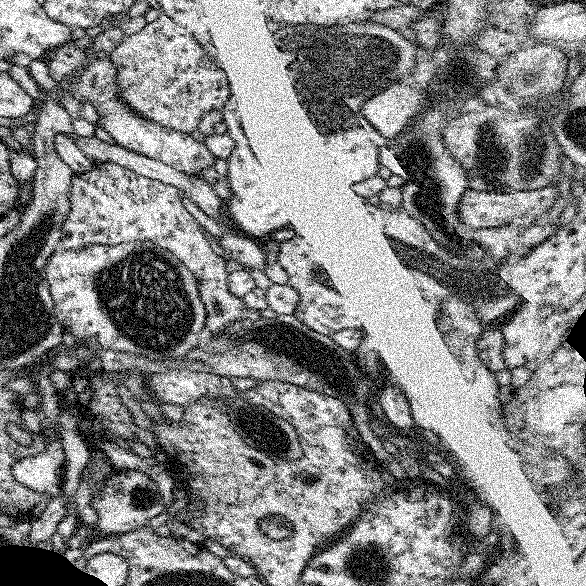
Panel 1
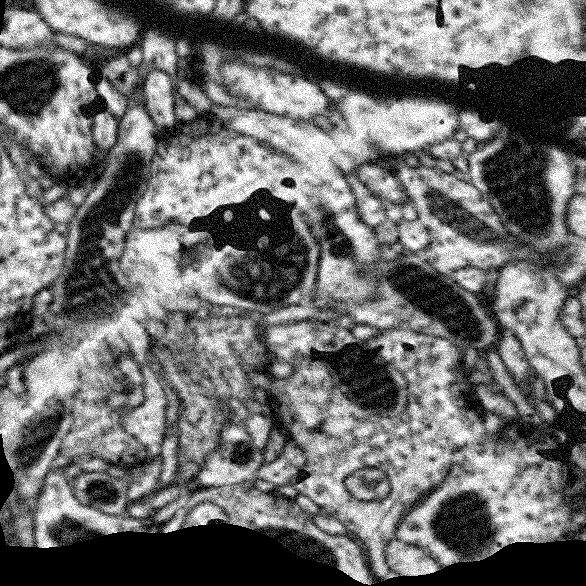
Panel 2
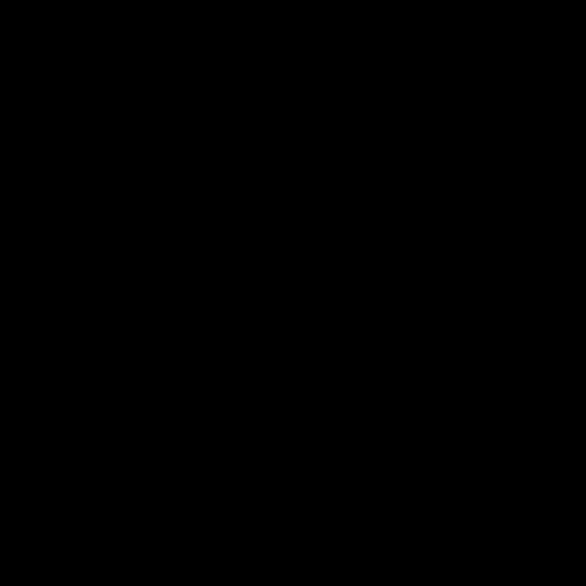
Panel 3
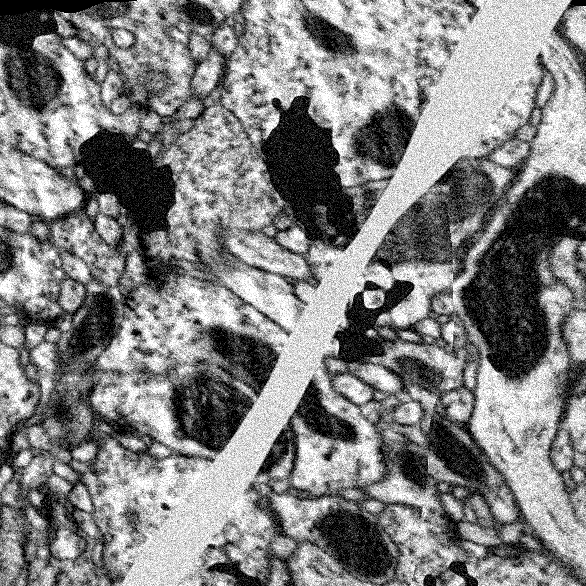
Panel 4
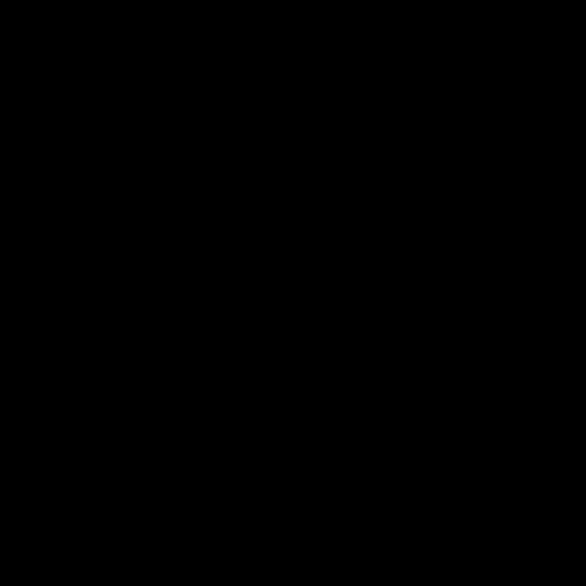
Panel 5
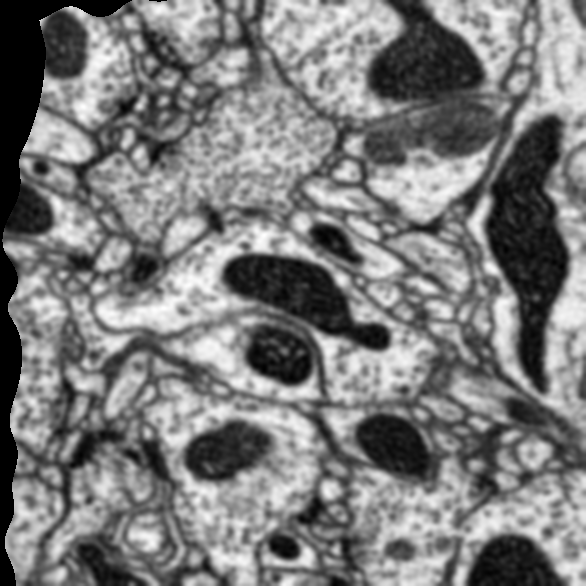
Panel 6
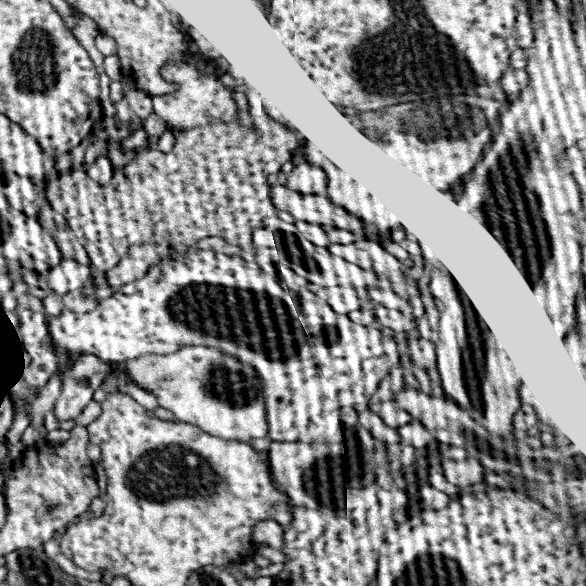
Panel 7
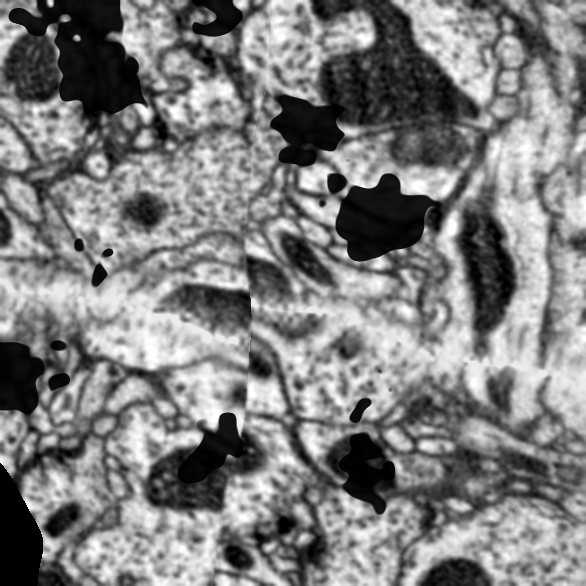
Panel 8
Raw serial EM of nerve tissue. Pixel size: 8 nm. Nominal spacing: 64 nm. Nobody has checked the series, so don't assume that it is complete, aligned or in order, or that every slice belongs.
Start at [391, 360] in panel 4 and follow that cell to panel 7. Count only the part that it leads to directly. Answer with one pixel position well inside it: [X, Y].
[367, 254]

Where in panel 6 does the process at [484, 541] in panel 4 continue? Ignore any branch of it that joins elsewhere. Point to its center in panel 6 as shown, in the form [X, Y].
[535, 451]

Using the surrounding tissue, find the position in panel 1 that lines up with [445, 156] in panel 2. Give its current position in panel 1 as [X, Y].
[373, 193]

